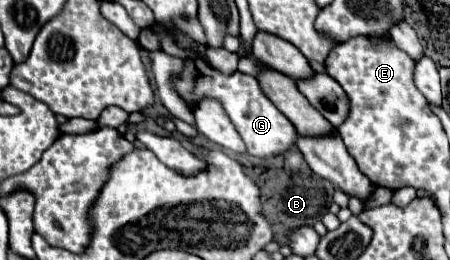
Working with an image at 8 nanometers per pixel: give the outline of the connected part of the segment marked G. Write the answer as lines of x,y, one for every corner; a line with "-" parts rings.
153,25
153,29
159,33
161,37
161,49
169,55
177,55
185,61
185,69
181,71
175,87
179,91
179,95
191,105
195,107
203,97
215,97
223,103
227,115
231,117
233,125
237,127
239,135
243,137
245,145
247,145
247,153
253,157
261,157
261,159
269,159
269,157
277,157
281,153
285,153
291,145
295,145
299,133
293,127
293,123
271,103
271,99
263,93
259,81
251,75
243,75
243,73
233,73
233,75
223,75
219,71
215,71
213,67
209,67
207,63
203,63
203,59
191,51
185,51
181,47
177,47
177,43
165,33
165,29
161,25

